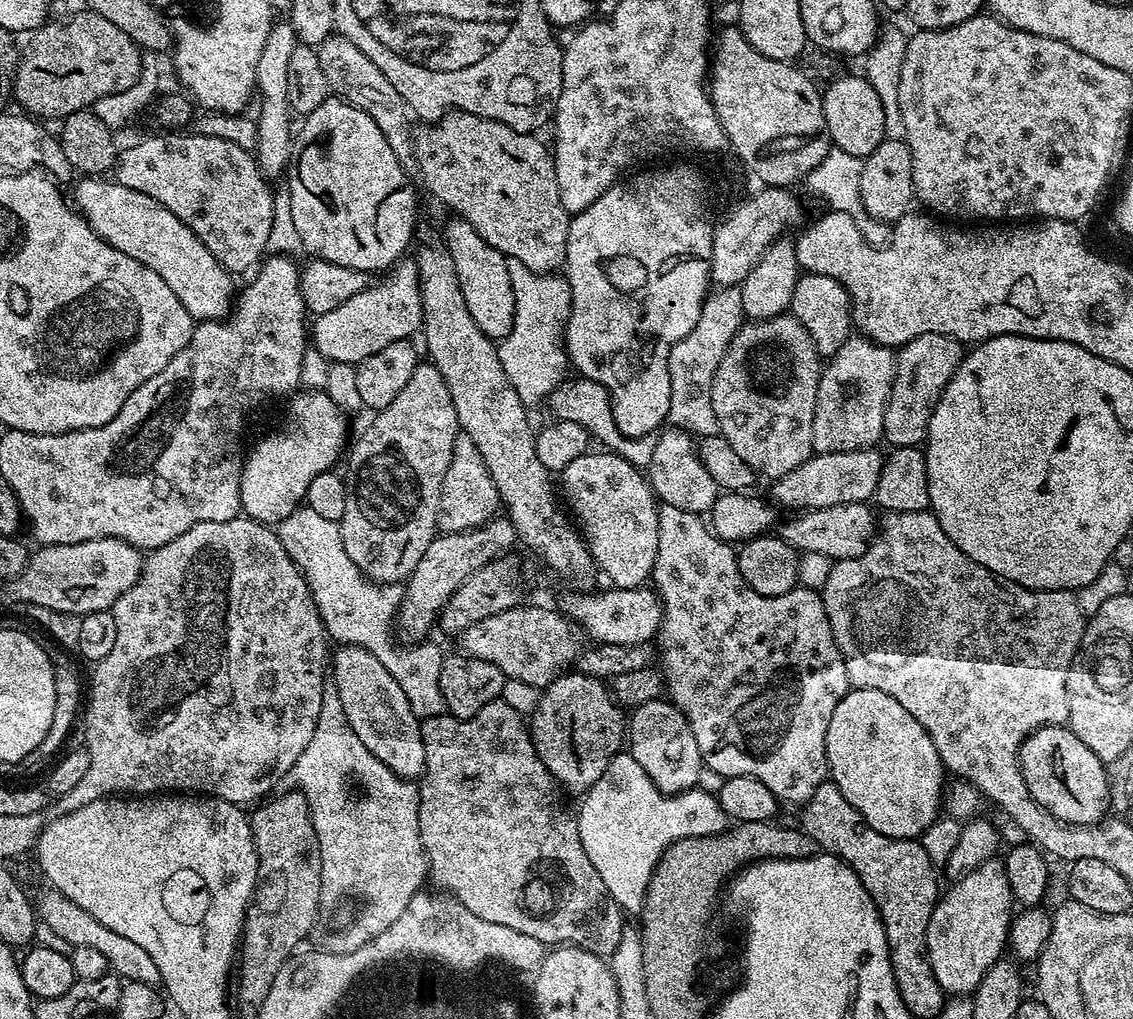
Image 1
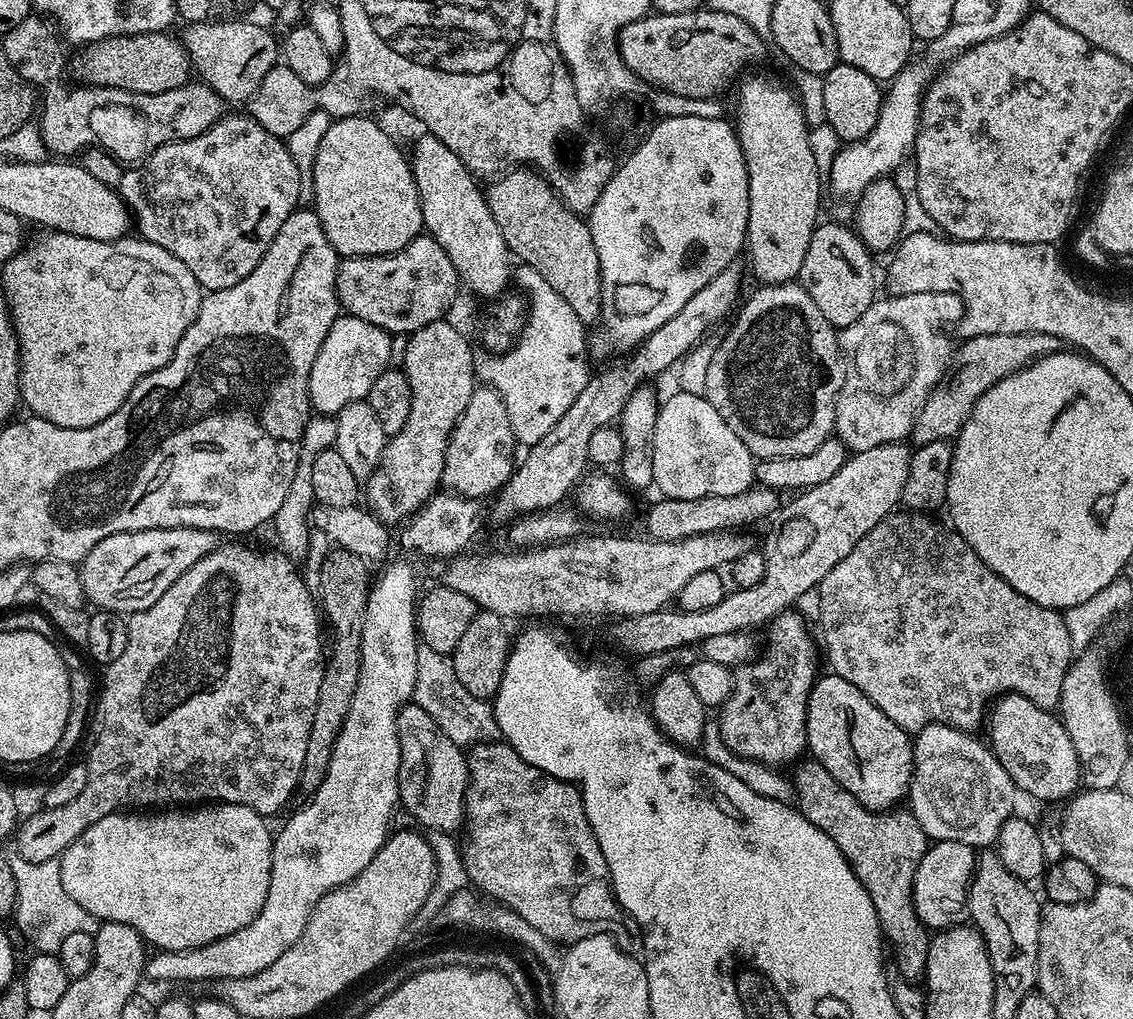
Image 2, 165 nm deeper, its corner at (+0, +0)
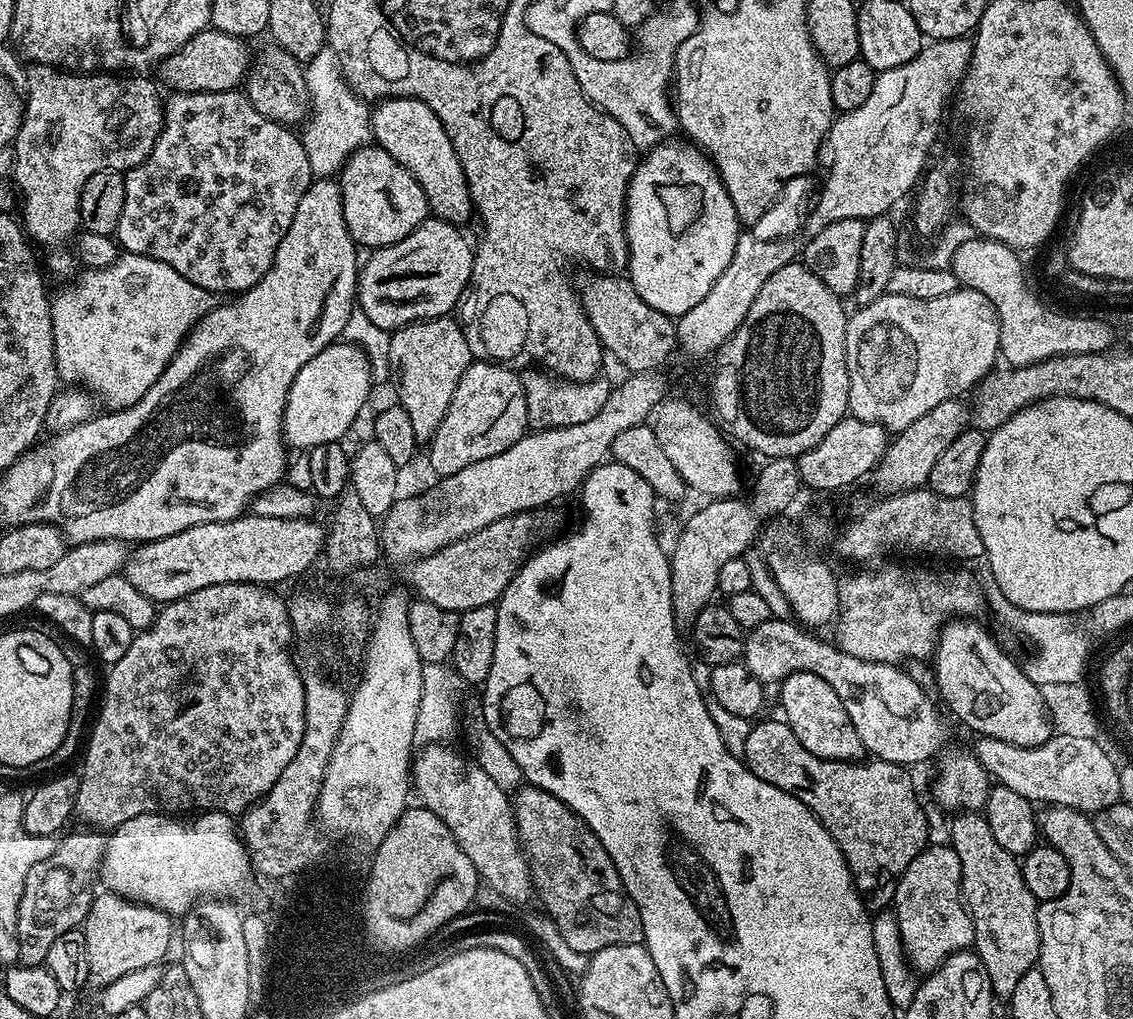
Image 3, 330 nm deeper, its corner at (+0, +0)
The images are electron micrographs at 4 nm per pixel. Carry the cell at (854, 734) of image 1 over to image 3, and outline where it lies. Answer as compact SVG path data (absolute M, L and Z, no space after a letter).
M799 672L790 674L785 680L780 681L778 691L780 691L780 708L784 711L783 719L790 726L790 730L794 730L798 742L802 742L802 746L806 746L806 750L810 750L810 754L827 760L849 762L859 761L859 756L865 755L862 738L858 738L858 730L854 726L854 722L850 722L850 714L846 714L846 706L842 706L838 694L834 694L834 690L830 687L830 682L822 682L822 678L818 678L818 674Z

